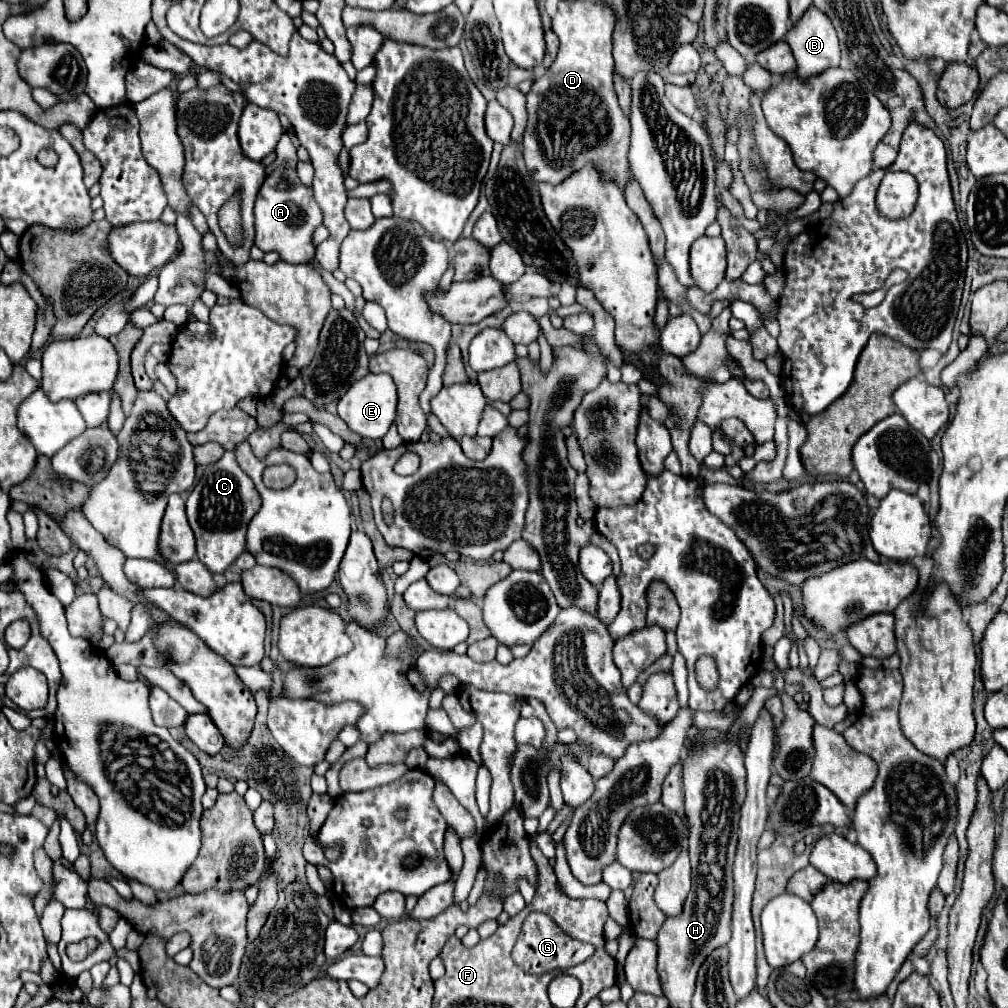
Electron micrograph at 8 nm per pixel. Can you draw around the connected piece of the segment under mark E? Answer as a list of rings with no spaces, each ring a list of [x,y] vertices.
[[[368,372],[364,378],[356,380],[348,392],[340,398],[338,402],[338,416],[362,438],[370,438],[370,440],[380,440],[384,438],[384,434],[388,432],[390,424],[394,422],[396,416],[396,384],[392,380],[392,376],[388,374],[372,374]]]

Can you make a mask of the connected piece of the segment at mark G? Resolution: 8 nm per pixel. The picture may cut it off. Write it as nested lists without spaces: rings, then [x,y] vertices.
[[[530,912],[528,918],[522,924],[522,932],[518,936],[518,942],[512,950],[512,958],[526,970],[532,974],[540,974],[540,972],[548,972],[552,968],[570,968],[576,966],[580,962],[584,962],[586,958],[590,958],[596,952],[594,944],[588,942],[580,942],[572,936],[568,936],[558,924],[554,924],[554,920],[544,914],[544,912]]]

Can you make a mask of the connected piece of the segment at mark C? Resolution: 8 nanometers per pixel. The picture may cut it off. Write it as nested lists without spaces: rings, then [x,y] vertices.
[[[234,450],[224,452],[218,462],[204,470],[204,476],[186,500],[186,512],[196,534],[196,556],[212,574],[224,574],[224,570],[244,552],[246,530],[254,514],[260,510],[260,504],[260,494],[250,476],[240,472],[240,466],[234,460]]]

